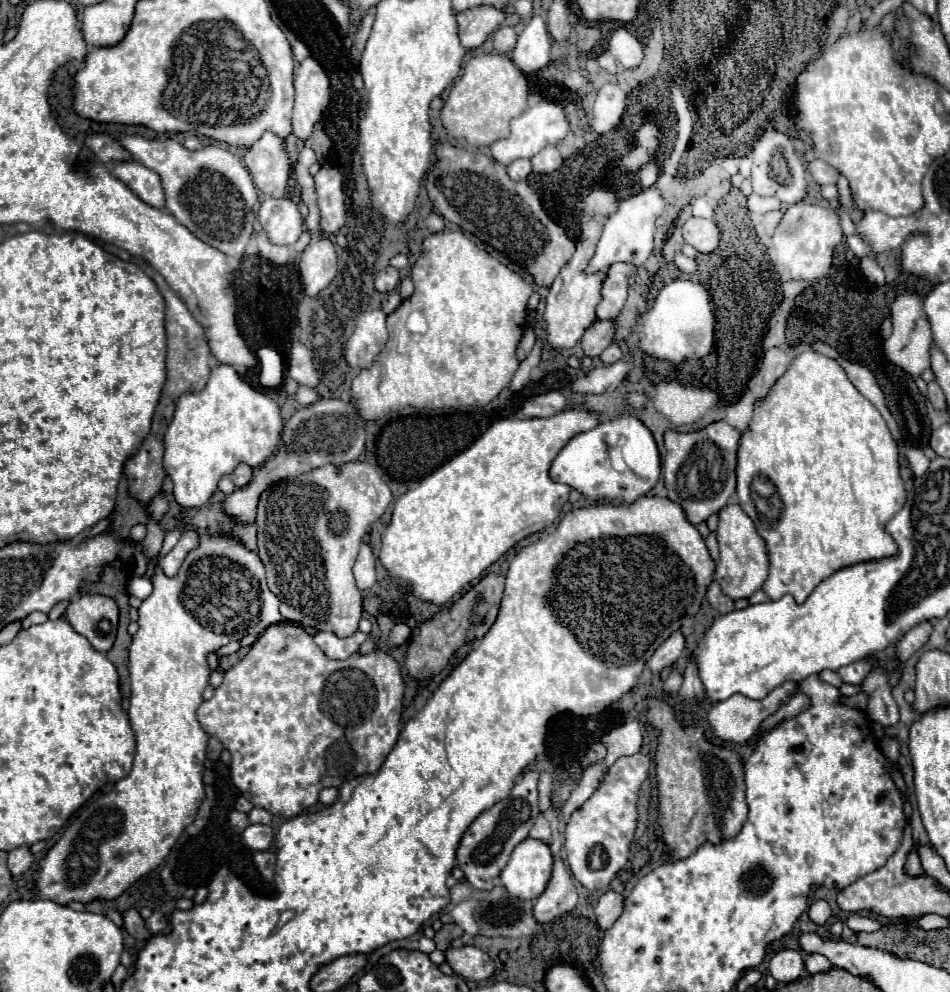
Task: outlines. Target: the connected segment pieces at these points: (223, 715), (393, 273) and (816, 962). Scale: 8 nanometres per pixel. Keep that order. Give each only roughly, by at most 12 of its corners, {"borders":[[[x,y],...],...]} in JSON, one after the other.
{"borders":[[[266,628],[198,722],[294,818],[400,734],[392,654]],[[392,266],[380,270],[374,286],[380,292],[396,290],[400,272]],[[822,954],[806,956],[810,974],[826,972],[832,964]]]}

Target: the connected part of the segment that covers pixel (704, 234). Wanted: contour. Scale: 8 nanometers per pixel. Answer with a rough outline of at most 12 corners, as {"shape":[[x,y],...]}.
{"shape":[[690,218],[684,240],[698,252],[718,248],[720,232],[712,220]]}

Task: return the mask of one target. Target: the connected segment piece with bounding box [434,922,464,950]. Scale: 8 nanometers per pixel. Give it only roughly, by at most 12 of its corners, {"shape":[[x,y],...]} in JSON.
{"shape":[[444,924],[434,936],[436,948],[446,950],[464,934],[458,924]]}

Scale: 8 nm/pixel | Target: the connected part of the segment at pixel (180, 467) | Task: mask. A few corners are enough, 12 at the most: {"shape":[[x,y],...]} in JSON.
{"shape":[[232,366],[184,392],[164,436],[182,508],[278,446],[280,408]]}

